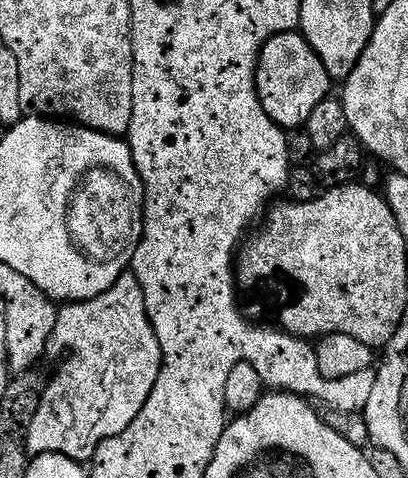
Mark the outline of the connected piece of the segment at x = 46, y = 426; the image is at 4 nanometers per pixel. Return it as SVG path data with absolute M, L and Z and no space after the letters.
M135 275L120 276L118 282L114 282L106 294L98 294L98 298L68 302L61 308L64 309L55 313L46 352L49 357L61 356L64 361L44 385L38 414L34 414L34 422L30 422L26 429L26 448L38 456L62 454L71 460L88 462L99 444L107 445L115 436L125 432L138 414L142 414L158 382L164 355L158 334L154 334L154 326L146 314L146 298Z

